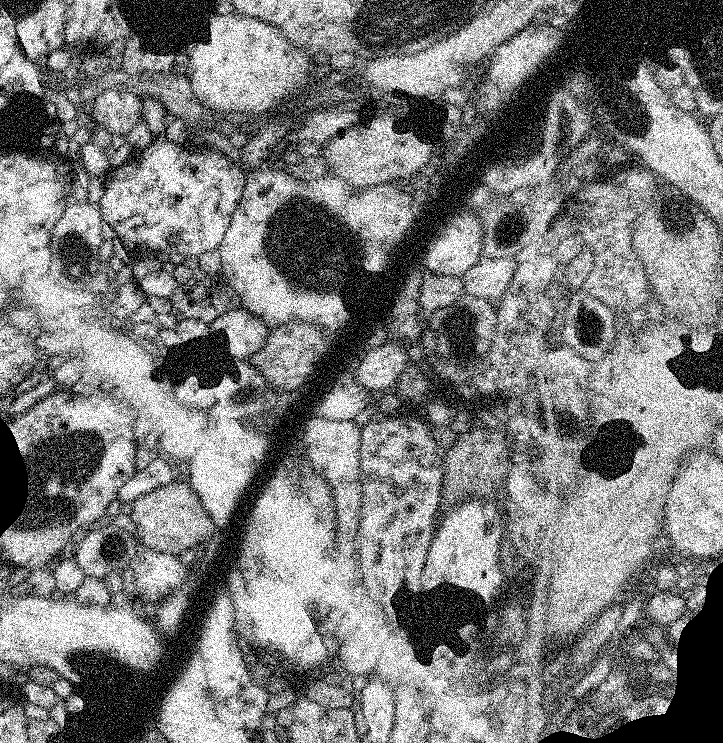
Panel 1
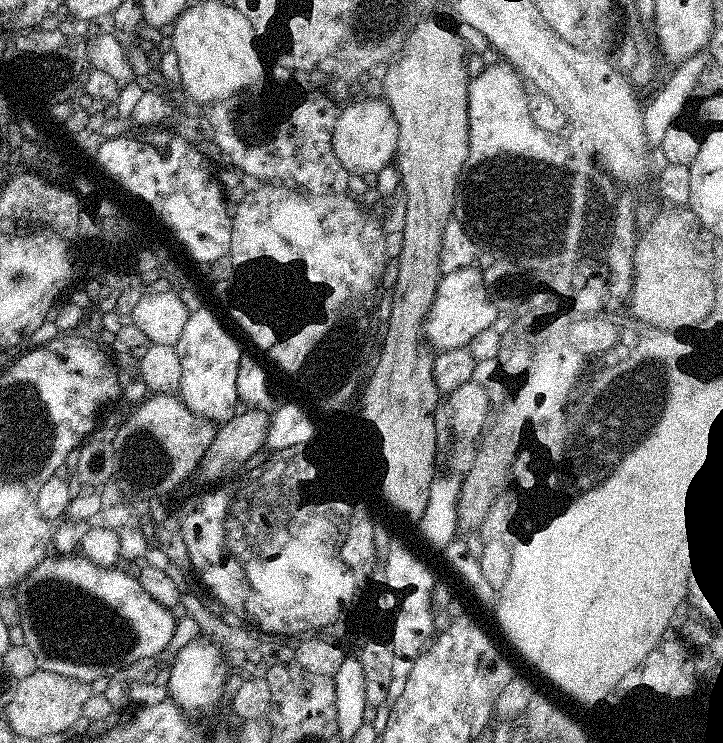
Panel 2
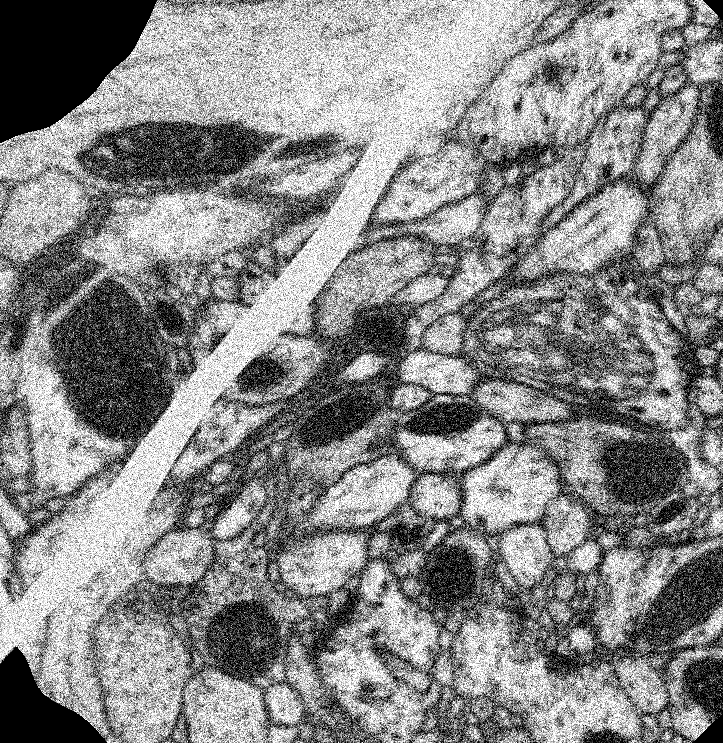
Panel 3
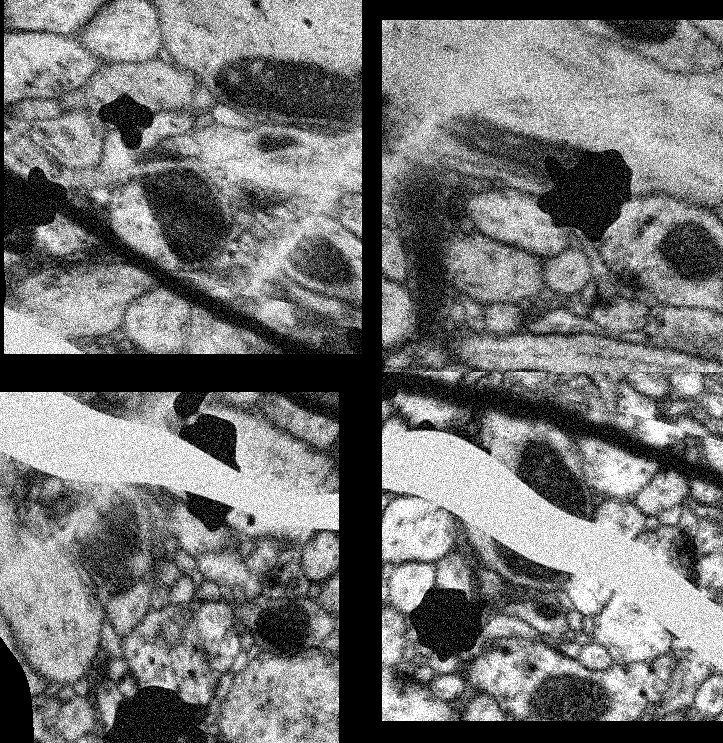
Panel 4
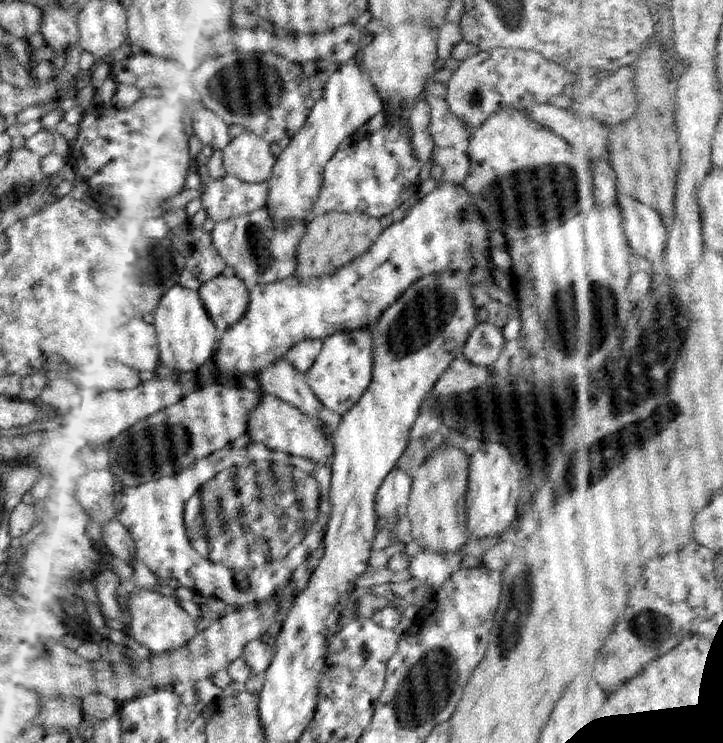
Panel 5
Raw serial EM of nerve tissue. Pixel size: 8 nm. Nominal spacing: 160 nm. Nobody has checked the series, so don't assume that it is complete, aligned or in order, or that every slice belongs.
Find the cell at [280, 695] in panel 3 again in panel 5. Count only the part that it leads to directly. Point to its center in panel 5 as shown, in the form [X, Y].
[209, 127]

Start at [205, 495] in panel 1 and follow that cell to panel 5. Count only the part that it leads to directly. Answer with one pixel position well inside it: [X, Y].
[186, 336]

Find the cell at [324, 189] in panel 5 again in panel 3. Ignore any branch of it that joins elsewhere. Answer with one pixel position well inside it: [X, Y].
[238, 513]

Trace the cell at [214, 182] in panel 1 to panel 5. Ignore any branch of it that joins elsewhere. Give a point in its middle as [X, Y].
[132, 158]

